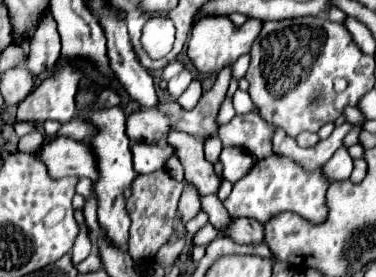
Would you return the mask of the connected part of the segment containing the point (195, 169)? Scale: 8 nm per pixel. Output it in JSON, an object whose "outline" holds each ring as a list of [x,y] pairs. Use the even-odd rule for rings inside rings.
{"outline":[[[170,130],[166,138],[168,146],[174,148],[180,164],[184,166],[184,178],[200,194],[216,194],[220,178],[214,174],[212,164],[204,158],[204,142],[180,130]]]}

